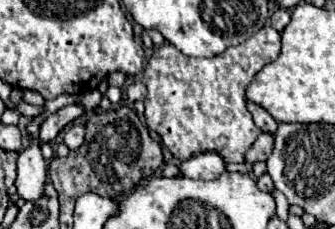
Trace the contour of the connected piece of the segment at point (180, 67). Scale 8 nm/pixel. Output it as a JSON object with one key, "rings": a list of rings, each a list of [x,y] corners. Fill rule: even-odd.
{"rings":[[[263,26],[243,44],[229,46],[223,54],[213,58],[191,58],[185,56],[181,50],[177,50],[173,44],[163,44],[153,52],[143,72],[143,84],[147,86],[149,92],[145,98],[147,126],[161,136],[163,146],[169,148],[169,152],[179,160],[187,160],[199,152],[217,152],[227,162],[243,162],[245,150],[261,134],[249,110],[245,108],[245,90],[265,64],[277,60],[279,52],[281,52],[281,34],[271,26]]]}

